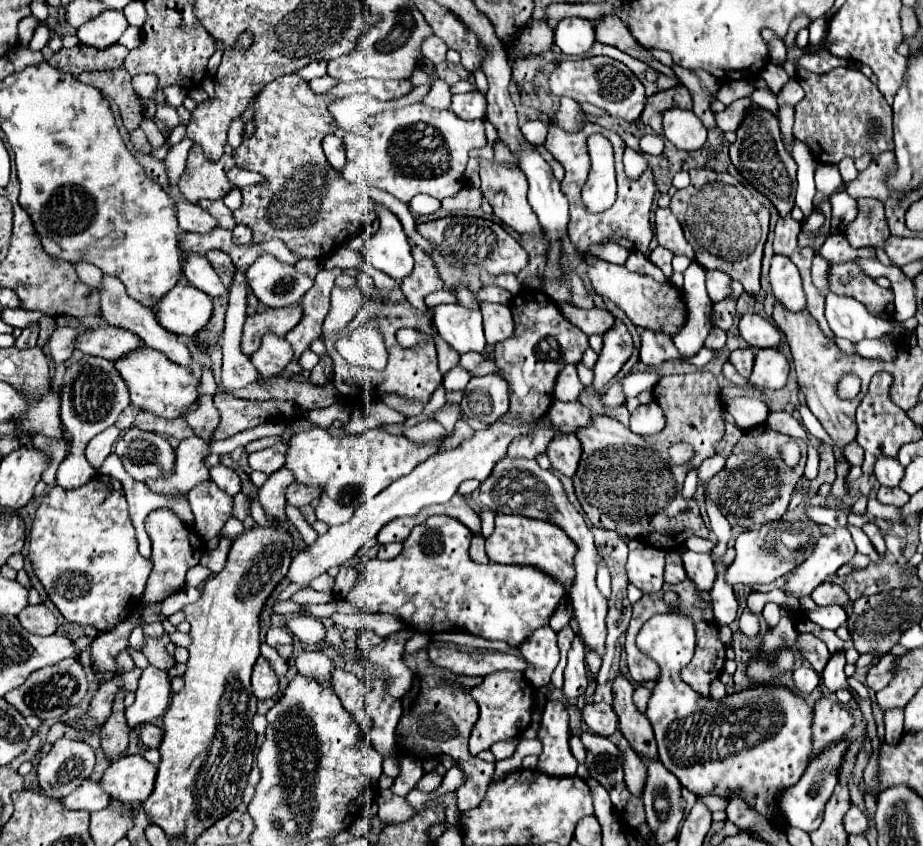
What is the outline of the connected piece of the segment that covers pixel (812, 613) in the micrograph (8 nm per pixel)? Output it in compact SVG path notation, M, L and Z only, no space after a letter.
M810 596L801 598L799 602L801 613L824 629L836 630L847 621L847 613L839 605L819 607Z

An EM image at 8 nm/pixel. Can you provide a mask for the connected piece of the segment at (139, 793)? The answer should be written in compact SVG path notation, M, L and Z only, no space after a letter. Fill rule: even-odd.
M125 755L125 757L113 761L109 765L109 769L103 773L101 787L115 801L145 801L153 791L155 773L157 773L157 767L151 765L149 761L145 761L143 755Z

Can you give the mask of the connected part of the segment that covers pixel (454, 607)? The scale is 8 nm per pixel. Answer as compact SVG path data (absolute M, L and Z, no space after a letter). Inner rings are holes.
M433 515L427 517L421 525L413 527L411 535L403 541L403 551L391 559L373 558L363 561L357 569L357 581L347 593L347 601L359 605L366 613L387 613L401 617L409 627L417 627L423 633L439 631L467 631L483 639L499 639L509 647L519 647L531 633L543 625L549 625L551 615L557 611L563 599L563 587L557 581L551 581L545 573L539 573L531 567L517 565L477 565L469 559L469 543L473 533L459 525L453 517Z

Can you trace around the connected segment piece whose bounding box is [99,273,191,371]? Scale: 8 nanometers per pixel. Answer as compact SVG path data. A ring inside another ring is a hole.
M103 273L103 279L101 279L101 315L103 319L109 323L109 325L115 325L115 327L123 327L135 335L139 335L147 347L151 349L157 349L161 351L163 355L167 355L171 361L175 361L177 365L185 367L191 371L191 353L187 349L187 345L173 333L169 333L167 329L163 329L157 321L155 321L155 313L149 309L149 307L143 307L141 303L137 303L135 299L131 299L123 287L123 283L113 277L113 275L107 275Z

